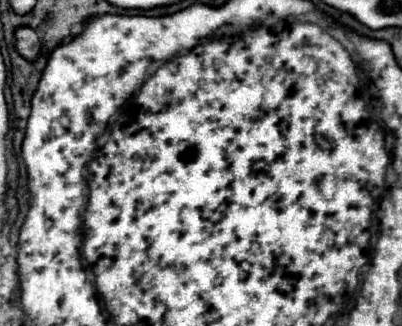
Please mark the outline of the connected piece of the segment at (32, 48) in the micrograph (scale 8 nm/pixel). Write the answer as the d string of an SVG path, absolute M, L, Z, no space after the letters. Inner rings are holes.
M20 26L16 28L16 50L20 56L24 56L26 60L34 60L40 52L40 40L38 34L30 28L30 26Z

